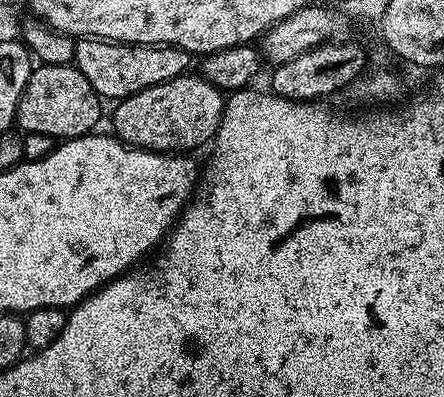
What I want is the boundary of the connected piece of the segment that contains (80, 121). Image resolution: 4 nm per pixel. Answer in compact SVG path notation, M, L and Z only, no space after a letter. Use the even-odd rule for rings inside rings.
M44 63L30 72L30 80L18 102L16 123L26 135L40 133L55 141L78 139L97 128L94 126L102 115L101 105L100 96L77 67Z

